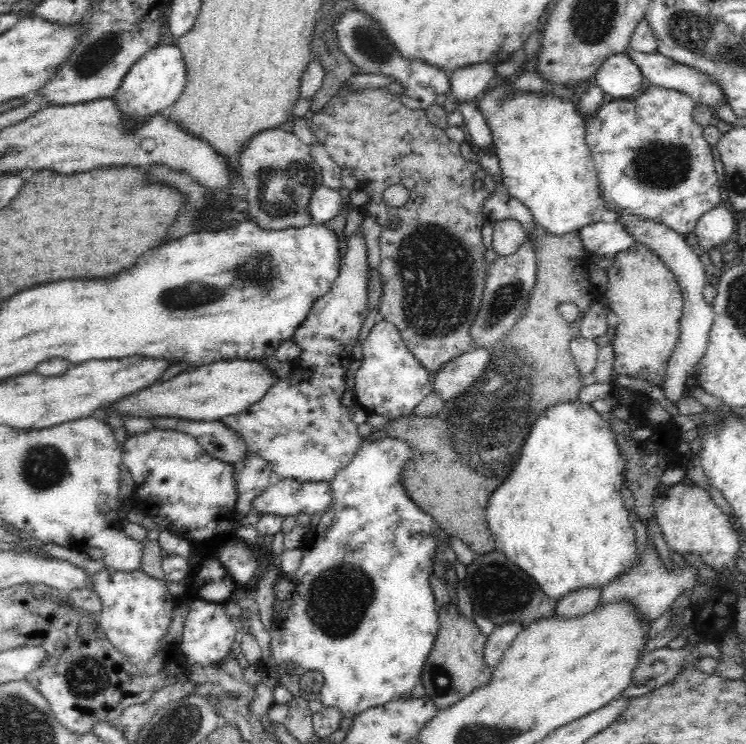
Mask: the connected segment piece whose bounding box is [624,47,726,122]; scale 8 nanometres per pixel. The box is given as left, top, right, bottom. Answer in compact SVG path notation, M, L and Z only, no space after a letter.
M630 47L624 50L626 55L632 57L634 63L640 67L640 72L643 77L654 86L660 86L667 88L668 90L676 90L683 92L692 97L695 105L704 104L708 106L713 114L713 121L720 120L716 117L716 111L714 106L716 104L726 104L726 97L724 97L724 91L720 89L720 85L716 84L716 81L712 77L704 74L704 72L696 70L692 67L677 63L674 59L668 58L658 52L652 52L652 54L644 54L643 52L635 52Z

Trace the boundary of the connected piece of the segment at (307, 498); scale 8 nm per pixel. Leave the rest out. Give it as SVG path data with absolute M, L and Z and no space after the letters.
M273 479L264 492L252 500L252 508L260 516L322 516L332 508L332 493L327 482L300 482L296 479Z

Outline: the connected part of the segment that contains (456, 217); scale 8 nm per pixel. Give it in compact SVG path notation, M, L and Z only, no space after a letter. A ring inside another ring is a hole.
M343 86L338 90L338 94L332 96L332 100L324 105L309 121L310 129L315 134L316 142L319 146L324 147L330 158L341 169L352 170L352 174L358 180L357 189L364 192L368 198L368 203L363 208L366 216L376 218L376 222L380 224L380 265L376 268L379 272L379 279L381 282L381 297L379 300L379 314L384 320L392 323L400 333L405 347L414 355L414 358L428 370L428 375L433 379L436 371L440 370L444 364L450 362L452 358L464 354L470 348L472 339L469 335L470 326L476 318L477 308L480 306L482 300L482 293L484 290L484 277L487 273L488 262L484 259L486 248L482 243L481 228L486 223L486 218L483 215L483 206L485 200L494 192L495 182L490 174L487 174L479 163L473 163L462 157L460 153L460 145L448 139L446 131L435 127L429 123L425 110L412 110L401 103L398 95L394 95L385 87L379 89L362 89L360 91L350 92ZM392 184L403 184L409 190L409 198L405 205L401 207L391 207L386 204L383 199L383 192L392 186ZM392 219L399 219L401 225L399 228L390 229L388 222Z

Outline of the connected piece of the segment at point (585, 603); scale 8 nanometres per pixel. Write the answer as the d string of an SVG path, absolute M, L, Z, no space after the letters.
M588 586L588 588L578 588L557 602L555 616L557 618L580 618L584 614L590 614L599 604L601 593L600 586Z

